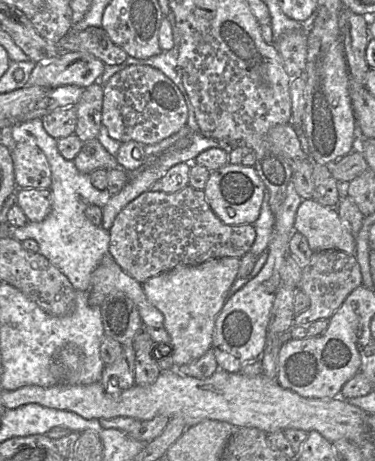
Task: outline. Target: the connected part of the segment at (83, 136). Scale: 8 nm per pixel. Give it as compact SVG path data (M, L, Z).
M99 81L87 86L75 105L75 134L82 142L97 138L102 126L103 86Z

